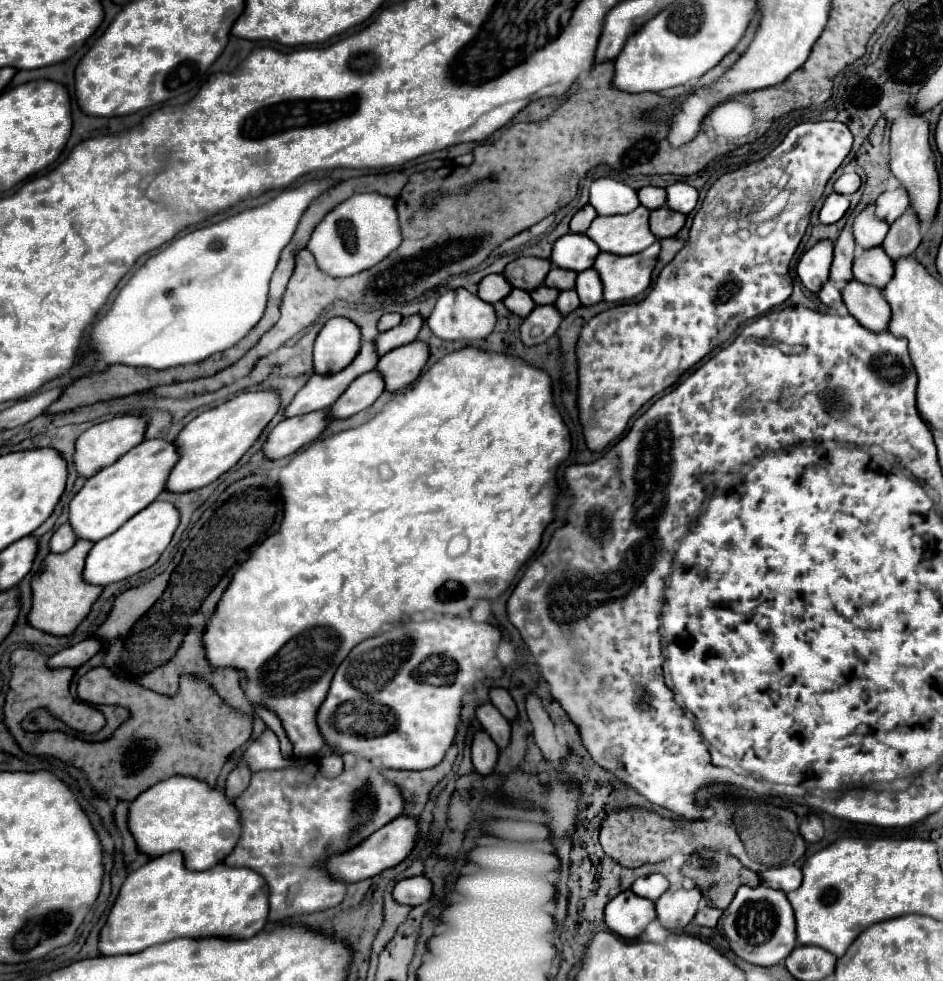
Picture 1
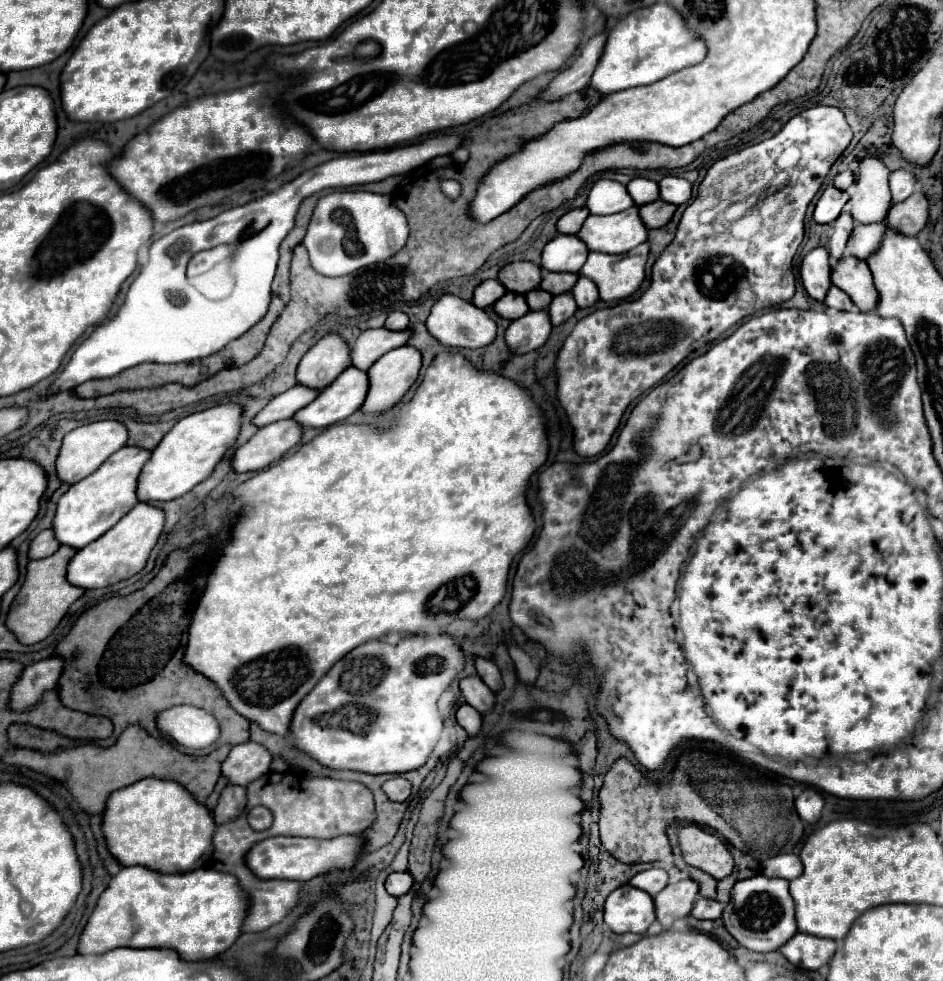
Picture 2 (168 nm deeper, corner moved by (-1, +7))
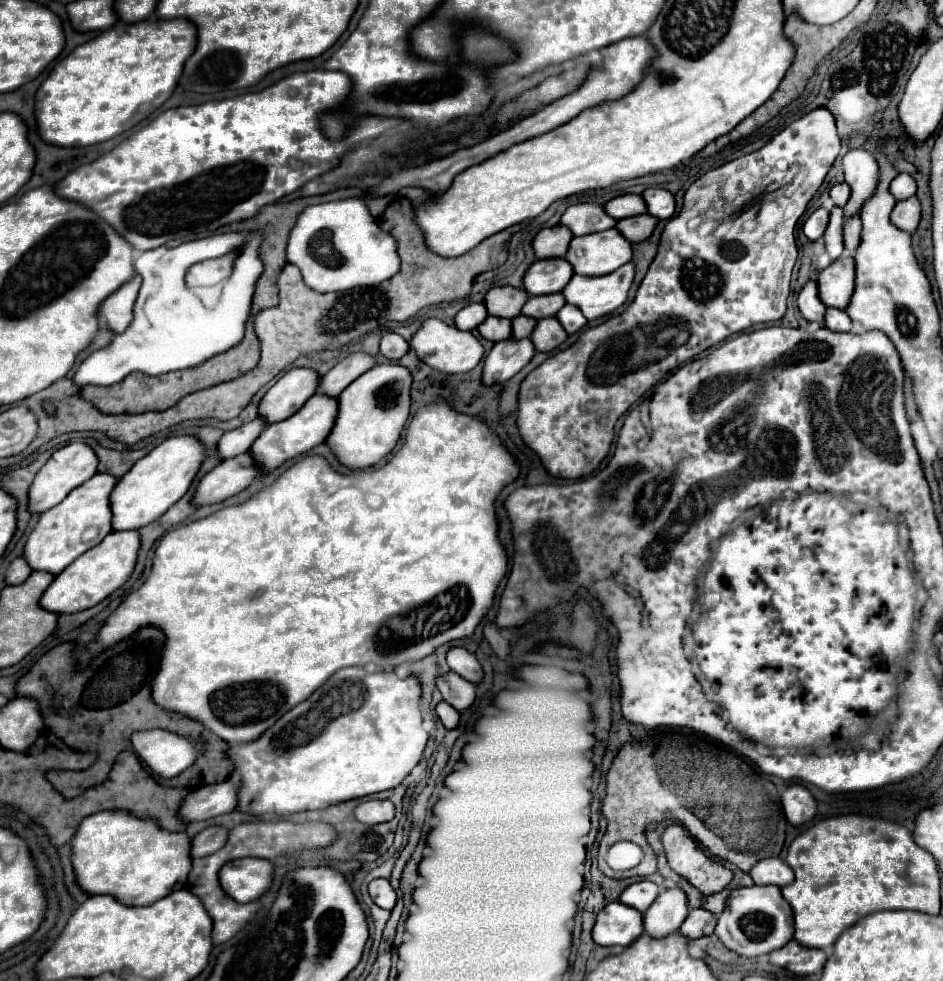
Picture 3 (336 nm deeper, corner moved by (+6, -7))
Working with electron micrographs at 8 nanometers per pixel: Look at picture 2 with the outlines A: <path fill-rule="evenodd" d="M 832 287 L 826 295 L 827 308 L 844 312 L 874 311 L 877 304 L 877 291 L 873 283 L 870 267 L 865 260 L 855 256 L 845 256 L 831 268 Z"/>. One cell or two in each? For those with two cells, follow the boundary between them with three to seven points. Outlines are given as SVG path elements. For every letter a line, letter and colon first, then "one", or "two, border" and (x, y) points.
A: two, border (833, 285), (839, 287), (858, 309)

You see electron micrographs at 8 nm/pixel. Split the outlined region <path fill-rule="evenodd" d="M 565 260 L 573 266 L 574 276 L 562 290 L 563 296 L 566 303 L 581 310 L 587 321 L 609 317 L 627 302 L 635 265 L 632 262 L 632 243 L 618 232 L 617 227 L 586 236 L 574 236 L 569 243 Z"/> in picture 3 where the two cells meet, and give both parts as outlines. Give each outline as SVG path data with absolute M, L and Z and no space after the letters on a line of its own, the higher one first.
M617 227L586 236L574 236L565 260L573 266L574 274L601 277L632 261L632 243L618 232Z
M632 261L620 266L612 274L601 277L574 274L562 293L566 303L577 306L587 321L595 321L604 316L609 317L624 306L634 275L635 265Z

